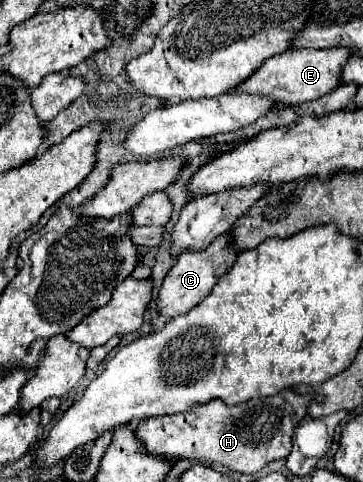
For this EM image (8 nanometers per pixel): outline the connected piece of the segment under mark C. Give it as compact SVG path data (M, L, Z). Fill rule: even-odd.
M229 234L215 238L205 250L187 250L181 252L175 260L175 264L171 266L171 270L167 272L167 276L163 278L161 284L161 292L157 298L157 310L161 316L165 316L167 320L173 320L175 316L185 314L187 310L191 310L193 306L197 306L209 292L211 288L217 284L217 280L227 272L227 266L231 268L235 264L235 252L231 252L229 246Z

